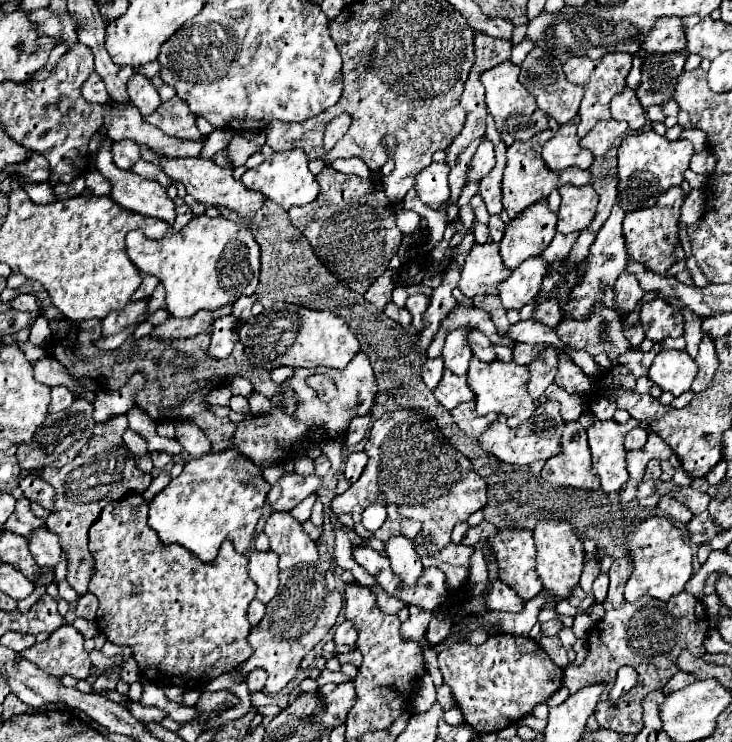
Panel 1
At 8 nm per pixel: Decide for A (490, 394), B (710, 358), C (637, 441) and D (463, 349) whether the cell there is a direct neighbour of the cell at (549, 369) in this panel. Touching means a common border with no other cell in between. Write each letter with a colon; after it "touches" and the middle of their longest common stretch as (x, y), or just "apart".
A: touches (526, 384)
B: apart
C: apart
D: apart

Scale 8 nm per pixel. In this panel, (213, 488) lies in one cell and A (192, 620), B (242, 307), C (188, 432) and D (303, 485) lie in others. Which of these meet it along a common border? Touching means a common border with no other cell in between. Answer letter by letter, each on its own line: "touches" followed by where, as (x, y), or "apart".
A: touches (186, 548)
B: apart
C: touches (202, 454)
D: touches (267, 493)

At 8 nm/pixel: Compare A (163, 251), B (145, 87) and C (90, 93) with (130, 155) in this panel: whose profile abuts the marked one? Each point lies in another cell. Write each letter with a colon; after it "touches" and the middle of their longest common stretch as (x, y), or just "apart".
A: apart
B: apart
C: apart

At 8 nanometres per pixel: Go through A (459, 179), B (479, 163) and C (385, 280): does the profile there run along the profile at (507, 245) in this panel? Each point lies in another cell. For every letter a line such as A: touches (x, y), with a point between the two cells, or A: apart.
A: apart
B: apart
C: apart

